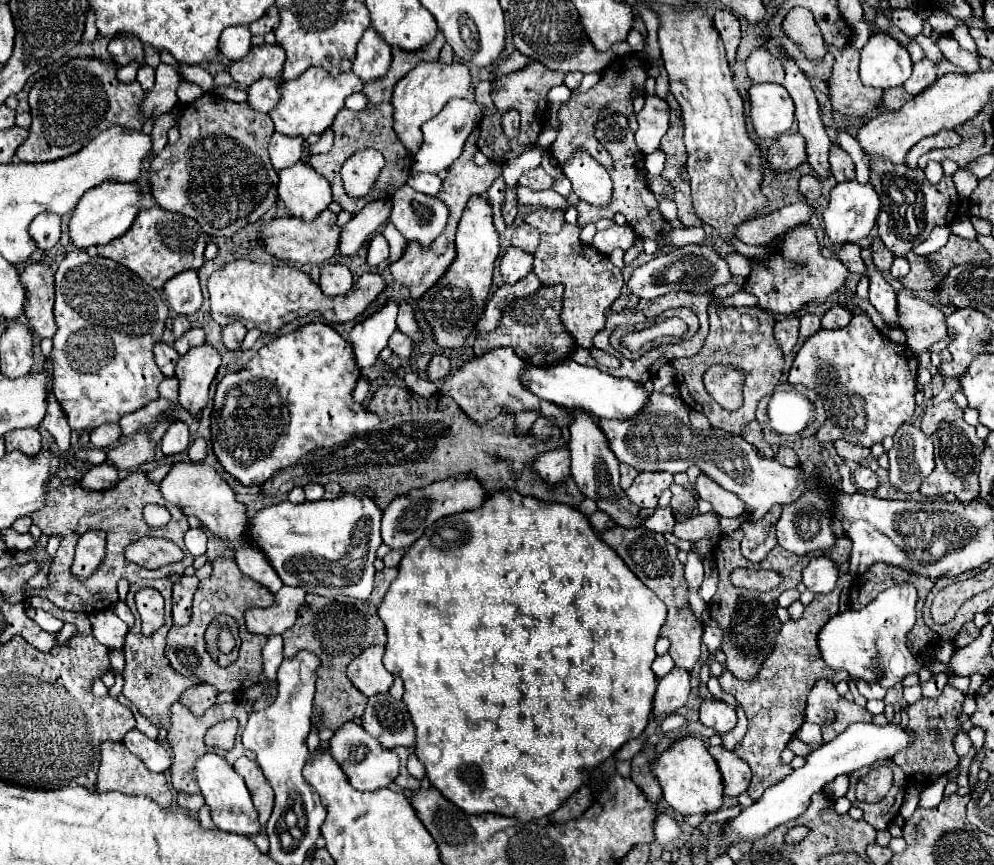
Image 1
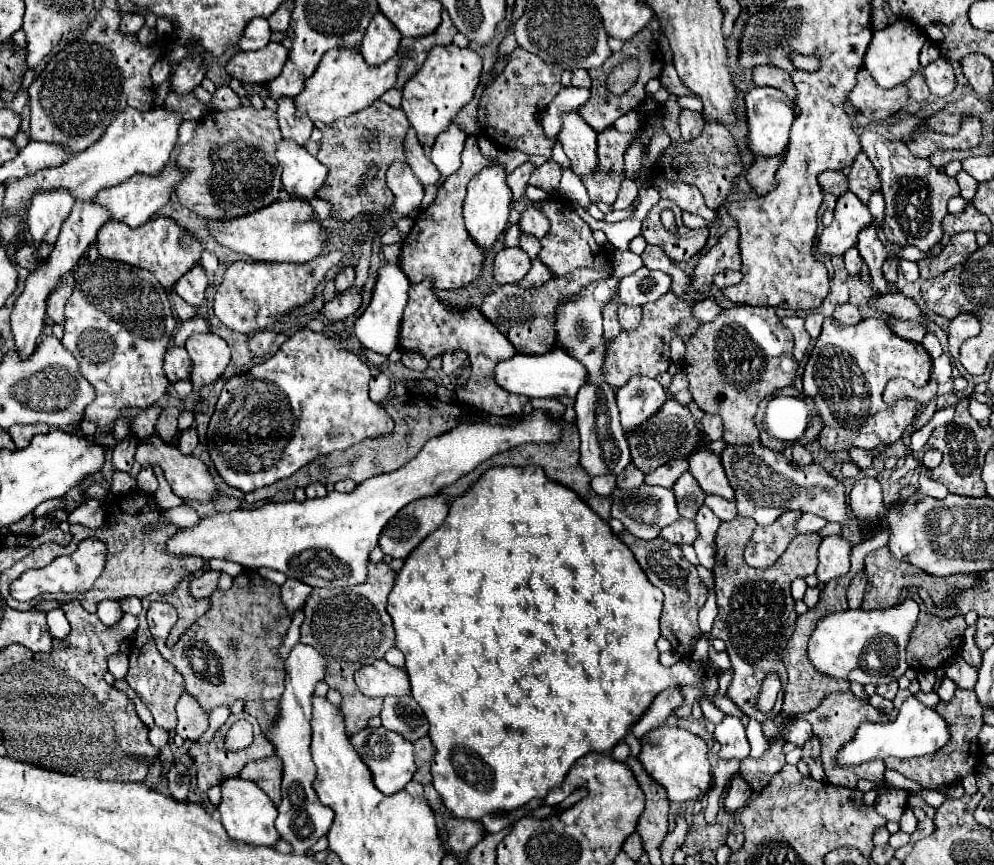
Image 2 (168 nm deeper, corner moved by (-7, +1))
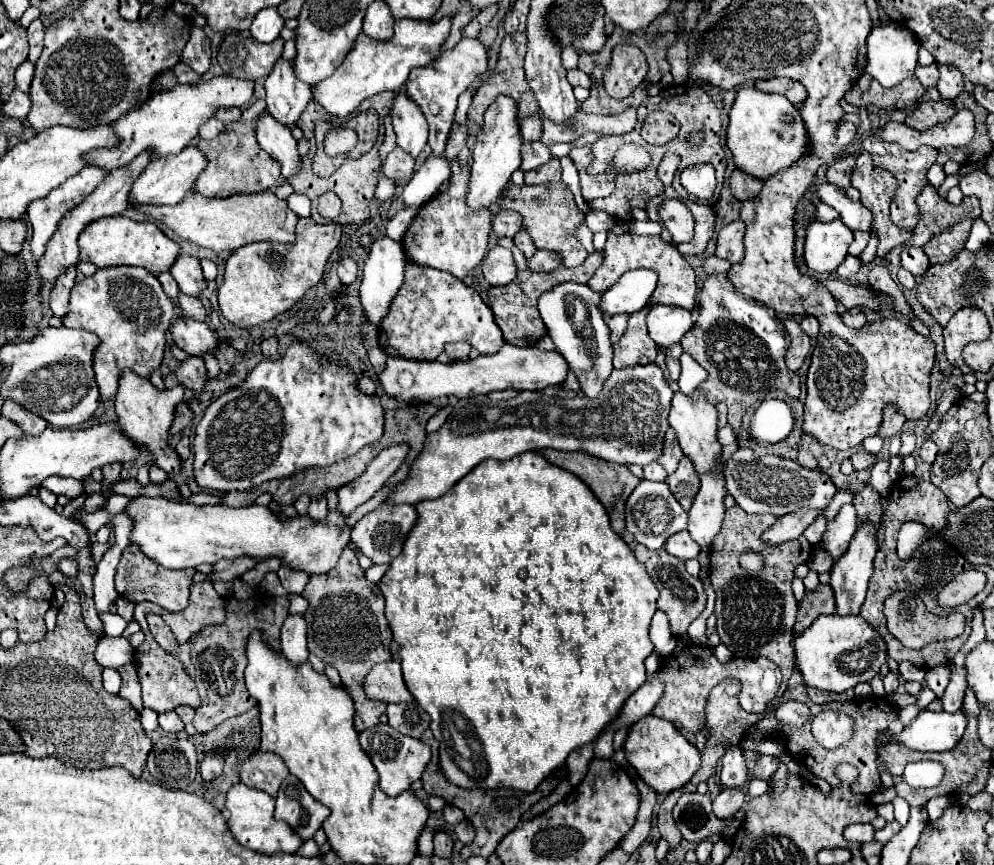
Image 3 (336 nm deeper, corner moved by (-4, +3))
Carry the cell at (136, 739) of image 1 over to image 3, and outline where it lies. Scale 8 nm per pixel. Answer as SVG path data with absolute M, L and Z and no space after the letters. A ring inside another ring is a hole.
M144 708L144 710L140 712L140 722L142 722L142 728L144 728L146 732L154 732L154 730L160 728L160 726L158 726L158 714L152 712L150 708Z

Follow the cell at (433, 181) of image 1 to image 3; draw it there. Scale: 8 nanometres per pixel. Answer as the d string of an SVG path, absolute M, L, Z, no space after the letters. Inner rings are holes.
M404 90L394 98L392 124L396 132L396 144L412 158L418 158L428 140L428 124L420 108L404 94Z

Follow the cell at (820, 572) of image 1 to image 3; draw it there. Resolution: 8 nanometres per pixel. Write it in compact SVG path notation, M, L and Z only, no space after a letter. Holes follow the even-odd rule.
M846 504L840 508L838 516L826 526L826 532L822 534L820 550L828 552L834 562L842 556L842 552L848 548L850 538L856 532L856 510L852 504Z

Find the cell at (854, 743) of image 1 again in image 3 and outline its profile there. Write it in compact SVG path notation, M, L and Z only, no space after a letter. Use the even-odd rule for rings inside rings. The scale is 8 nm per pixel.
M922 708L900 734L880 730L878 736L888 740L888 744L900 744L918 752L944 752L952 750L960 742L964 728L966 718L962 712L948 714L944 710L932 712Z

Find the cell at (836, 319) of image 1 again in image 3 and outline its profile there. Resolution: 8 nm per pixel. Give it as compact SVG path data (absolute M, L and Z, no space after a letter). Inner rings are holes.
M850 308L850 310L844 310L842 314L842 322L848 326L848 328L862 328L868 320L866 320L866 312L862 308Z

